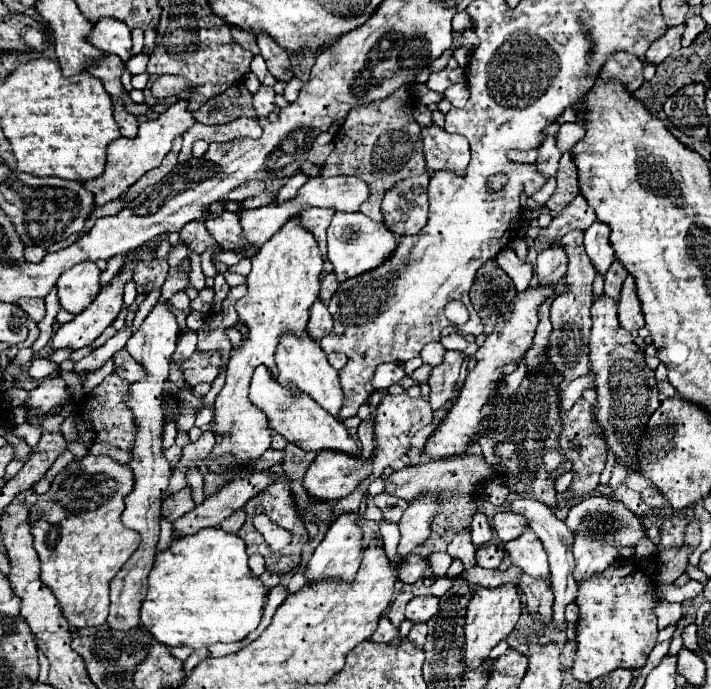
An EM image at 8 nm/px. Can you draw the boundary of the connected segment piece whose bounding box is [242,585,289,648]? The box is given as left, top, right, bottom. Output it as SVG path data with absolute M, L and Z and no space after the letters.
M278 585L272 590L270 590L264 601L262 621L257 627L257 629L252 631L252 633L250 633L250 635L248 635L243 640L242 648L246 647L252 641L257 639L262 634L262 632L268 627L268 625L270 625L272 618L276 612L276 609L283 603L288 593L289 591L287 587L282 585Z

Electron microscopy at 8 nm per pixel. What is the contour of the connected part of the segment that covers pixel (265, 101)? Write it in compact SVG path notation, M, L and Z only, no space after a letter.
M262 85L260 91L254 95L254 109L258 111L258 117L266 117L276 107L276 93L272 87Z

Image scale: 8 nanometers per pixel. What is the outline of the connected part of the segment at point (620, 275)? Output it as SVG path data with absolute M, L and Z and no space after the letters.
M614 261L608 275L606 275L606 281L604 281L604 293L608 297L612 297L616 303L620 299L620 289L622 289L622 283L626 277L628 277L628 271L622 267L622 263Z

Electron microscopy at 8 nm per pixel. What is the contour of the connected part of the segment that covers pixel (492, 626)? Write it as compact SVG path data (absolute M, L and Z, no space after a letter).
M506 583L504 587L496 587L496 589L478 587L474 591L466 611L464 645L460 649L466 671L476 671L490 657L490 651L512 633L512 629L518 623L518 617L520 617L520 593L514 583Z

